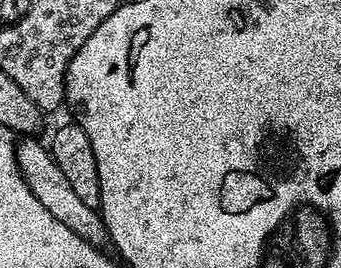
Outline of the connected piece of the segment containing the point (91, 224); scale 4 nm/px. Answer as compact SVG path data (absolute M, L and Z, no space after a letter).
M36 136L25 137L16 148L18 168L30 188L30 192L34 192L34 196L38 196L38 204L42 204L42 208L46 208L50 212L50 216L54 216L54 220L62 220L62 224L66 224L66 228L70 228L70 232L82 236L82 240L86 240L91 246L103 247L105 245L103 242L107 243L109 236L108 230L100 218L99 209L86 204L86 200L82 200L82 196L78 196L78 192L74 192L74 187L71 186L70 180L66 180L62 168L58 168L51 149L45 143L43 146L38 139L39 137Z

